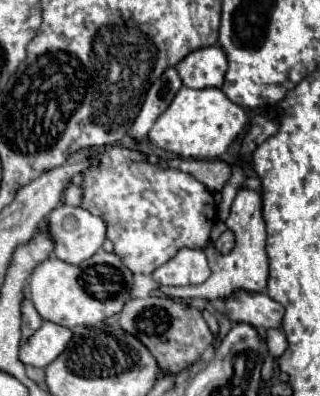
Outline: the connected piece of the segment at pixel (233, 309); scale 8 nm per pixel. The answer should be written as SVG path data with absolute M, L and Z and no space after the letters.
M237 292L233 298L225 300L227 306L227 316L235 322L245 322L255 328L281 328L285 308L271 300L265 292L259 294L247 294L247 292Z

